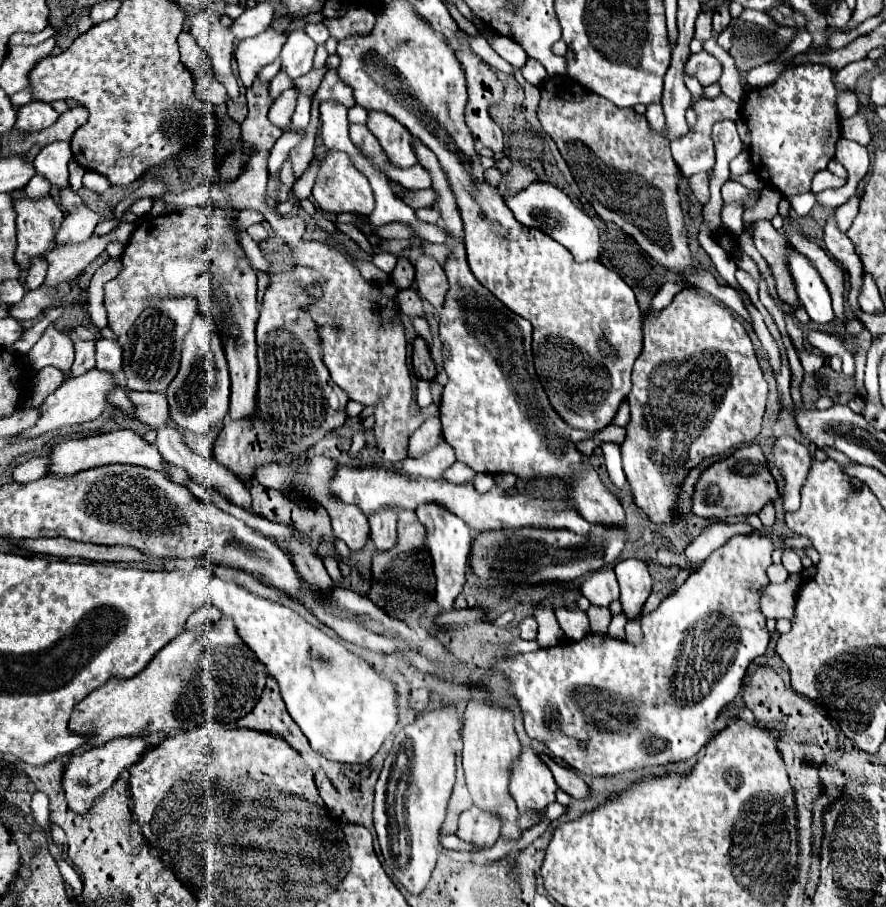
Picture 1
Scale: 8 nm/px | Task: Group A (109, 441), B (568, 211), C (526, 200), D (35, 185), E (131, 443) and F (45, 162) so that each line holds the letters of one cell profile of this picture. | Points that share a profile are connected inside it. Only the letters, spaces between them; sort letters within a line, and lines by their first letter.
A E
B C
D
F

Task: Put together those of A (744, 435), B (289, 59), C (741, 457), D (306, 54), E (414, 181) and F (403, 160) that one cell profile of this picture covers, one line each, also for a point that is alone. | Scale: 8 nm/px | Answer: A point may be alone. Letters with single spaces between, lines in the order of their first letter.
A
B D
C
E
F

